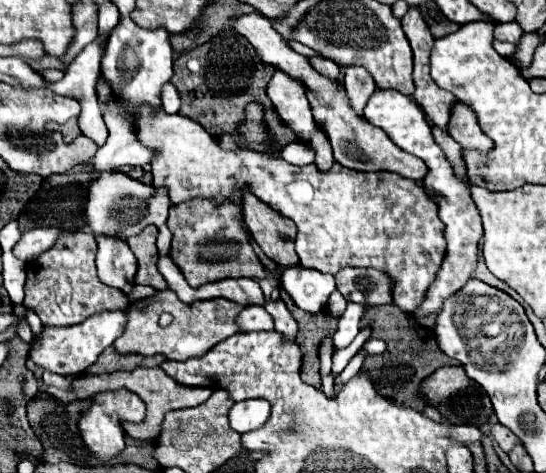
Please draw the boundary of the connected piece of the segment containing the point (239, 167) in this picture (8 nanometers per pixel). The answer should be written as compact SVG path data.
M100 73L96 92L102 114L106 111L113 113L129 113L135 117L135 133L137 139L153 149L151 159L151 173L153 173L153 185L155 187L167 187L171 203L177 205L181 201L193 199L193 197L227 197L235 199L241 197L241 189L249 185L249 189L265 203L269 203L273 209L281 211L285 217L293 219L299 233L295 241L295 251L301 259L301 265L313 267L321 273L335 275L341 267L373 267L377 271L383 271L391 283L391 297L393 305L399 307L405 313L413 313L425 299L427 289L437 279L437 271L445 259L447 241L445 241L445 223L437 215L437 205L433 199L421 191L421 187L391 171L355 171L347 169L341 163L335 163L329 171L319 171L315 163L311 165L291 165L283 161L281 157L269 157L267 153L259 151L223 151L219 143L213 141L213 137L193 119L181 117L179 113L167 115L163 107L153 107L149 103L129 107L123 103L113 89L103 80Z

